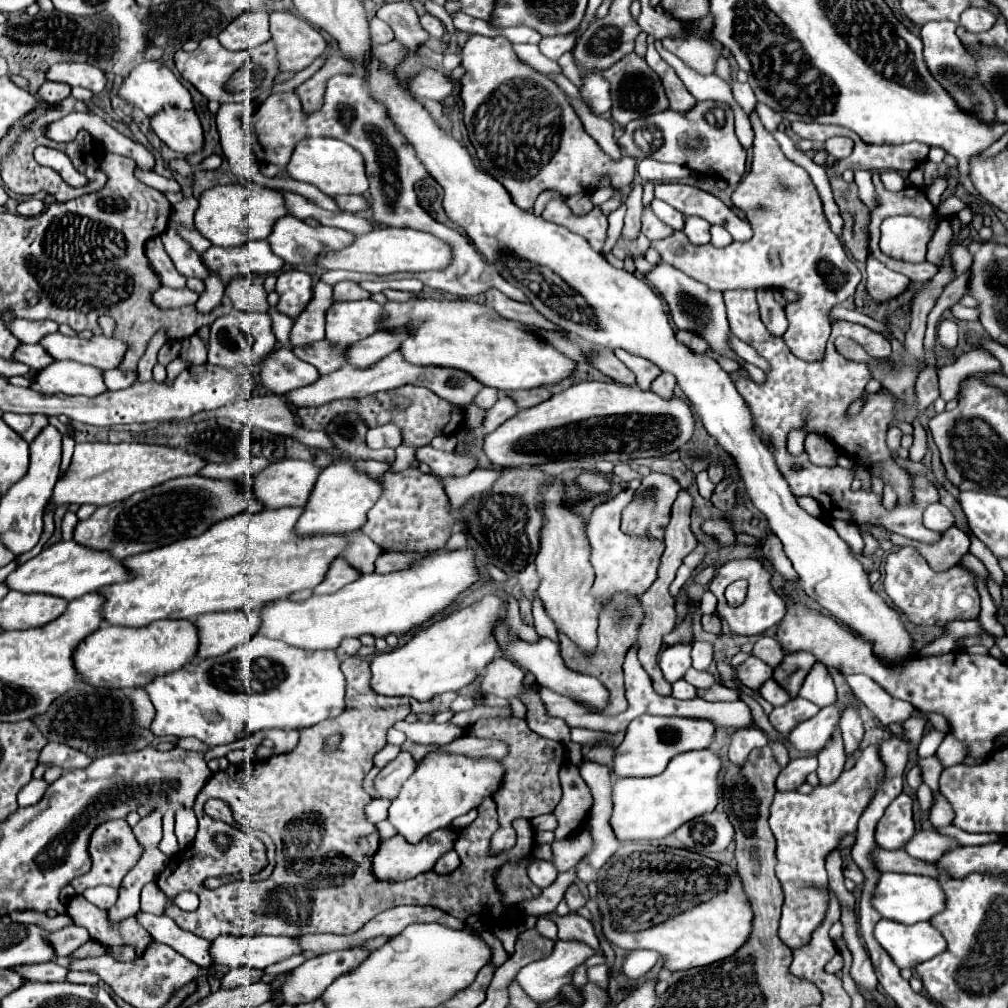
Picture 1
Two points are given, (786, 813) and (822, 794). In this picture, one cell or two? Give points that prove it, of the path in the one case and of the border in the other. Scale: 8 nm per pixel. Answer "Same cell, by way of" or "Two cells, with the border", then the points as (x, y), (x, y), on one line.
Same cell, by way of (781, 819), (796, 822)

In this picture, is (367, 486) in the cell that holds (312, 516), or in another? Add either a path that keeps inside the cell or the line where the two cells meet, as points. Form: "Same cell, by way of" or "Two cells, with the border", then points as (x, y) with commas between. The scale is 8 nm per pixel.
Same cell, by way of (338, 499)

